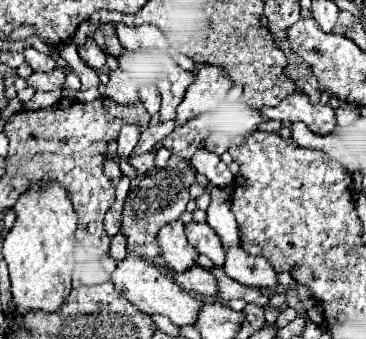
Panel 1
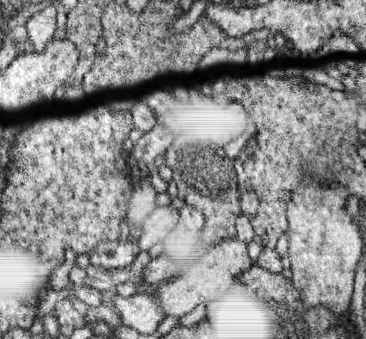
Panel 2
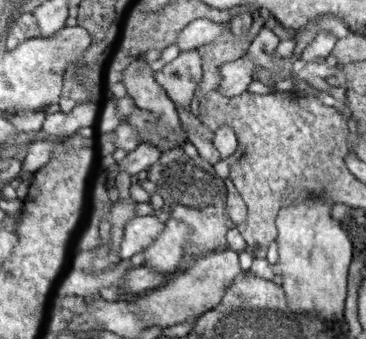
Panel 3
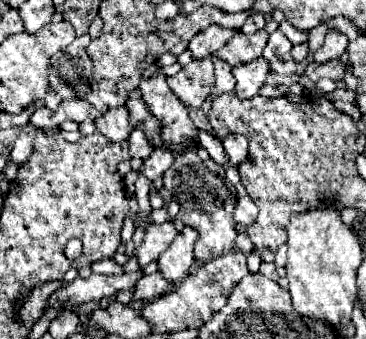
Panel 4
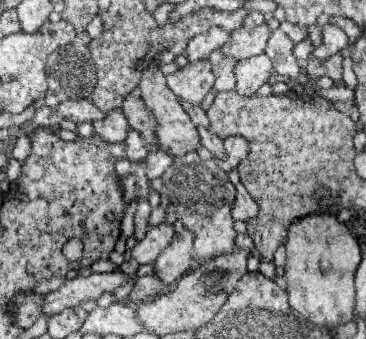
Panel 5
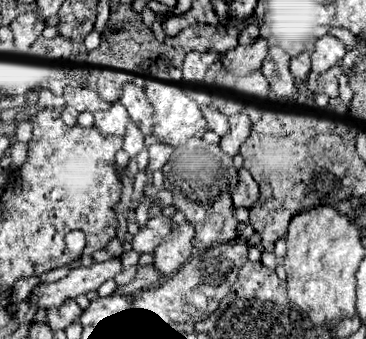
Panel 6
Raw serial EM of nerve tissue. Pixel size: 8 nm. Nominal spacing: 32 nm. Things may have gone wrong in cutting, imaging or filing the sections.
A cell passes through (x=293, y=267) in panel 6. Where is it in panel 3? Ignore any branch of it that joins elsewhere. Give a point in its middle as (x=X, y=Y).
(x=313, y=250)

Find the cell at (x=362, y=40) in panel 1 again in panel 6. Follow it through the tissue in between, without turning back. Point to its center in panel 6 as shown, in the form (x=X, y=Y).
(x=2, y=41)

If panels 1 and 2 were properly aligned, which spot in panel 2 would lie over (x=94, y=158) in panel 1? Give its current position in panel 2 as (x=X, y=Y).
(x=269, y=135)

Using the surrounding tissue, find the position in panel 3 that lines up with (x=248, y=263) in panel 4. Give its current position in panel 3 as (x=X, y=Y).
(x=239, y=260)

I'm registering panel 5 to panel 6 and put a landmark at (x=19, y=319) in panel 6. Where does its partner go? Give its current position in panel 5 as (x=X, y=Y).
(x=18, y=326)

